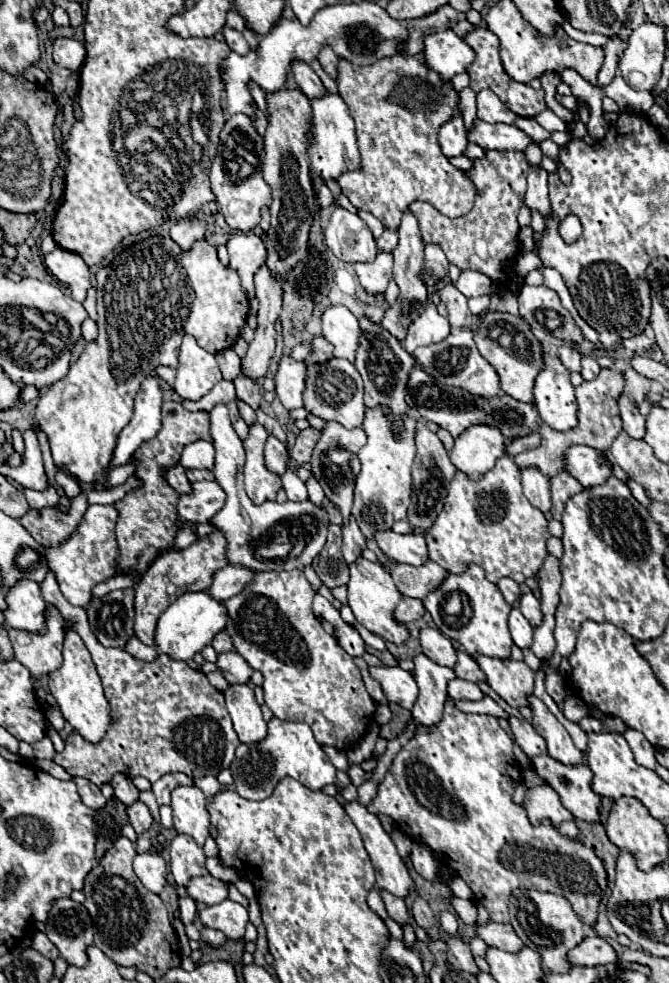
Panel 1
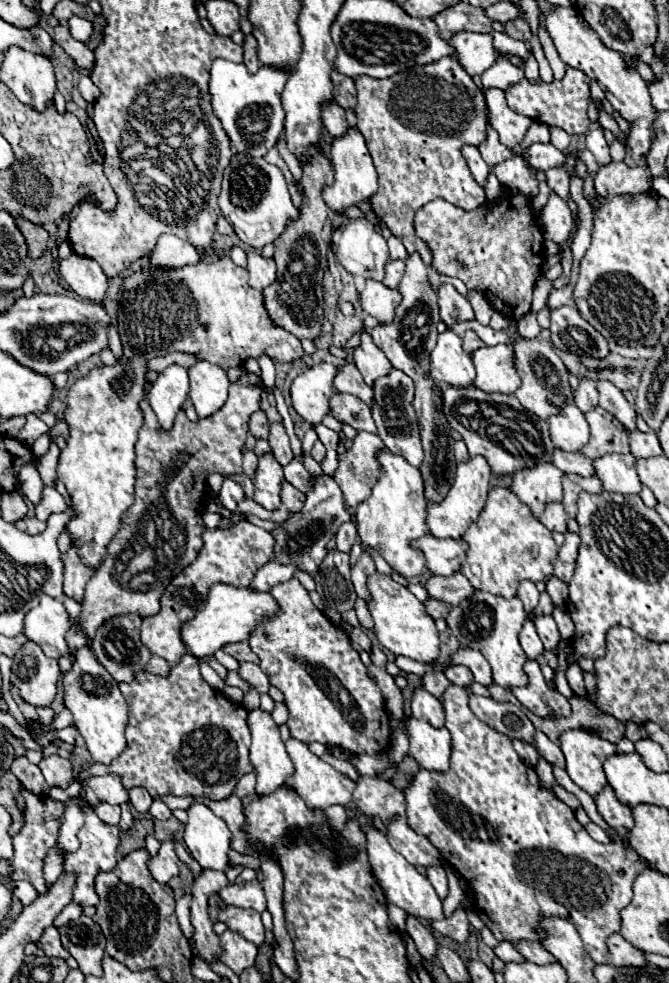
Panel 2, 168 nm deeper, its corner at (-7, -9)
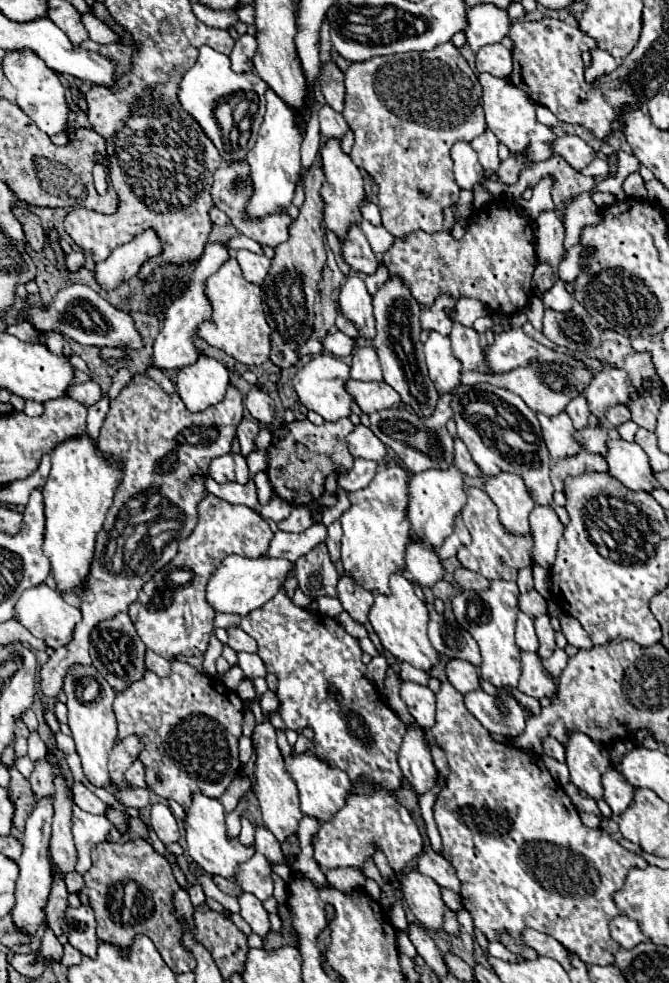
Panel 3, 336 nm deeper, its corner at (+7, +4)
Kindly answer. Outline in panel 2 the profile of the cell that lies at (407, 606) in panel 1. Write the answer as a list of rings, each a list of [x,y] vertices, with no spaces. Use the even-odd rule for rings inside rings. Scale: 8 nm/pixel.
[[[426,600],[424,602],[424,610],[426,610],[428,616],[432,616],[434,620],[438,620],[438,618],[446,618],[448,616],[450,606],[448,604],[440,604],[438,600]]]

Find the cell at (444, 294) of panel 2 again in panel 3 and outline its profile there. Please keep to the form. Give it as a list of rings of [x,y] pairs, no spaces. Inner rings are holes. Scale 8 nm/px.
[[[442,295],[442,299],[438,299],[438,303],[434,303],[434,307],[430,307],[430,311],[424,311],[420,315],[422,329],[426,329],[426,331],[438,331],[444,337],[448,337],[450,329],[452,329],[452,321],[446,317],[444,309],[454,307],[454,303],[456,303],[454,299],[446,299],[446,295]]]

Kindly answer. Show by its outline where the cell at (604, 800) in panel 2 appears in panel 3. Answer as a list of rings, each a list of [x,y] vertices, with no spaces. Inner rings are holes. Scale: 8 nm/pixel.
[[[614,769],[606,771],[606,775],[602,777],[604,783],[604,801],[612,807],[614,815],[624,813],[632,801],[634,801],[634,787]]]

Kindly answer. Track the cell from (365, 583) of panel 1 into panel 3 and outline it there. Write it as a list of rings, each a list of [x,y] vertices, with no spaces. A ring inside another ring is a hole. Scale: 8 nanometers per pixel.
[[[392,575],[392,595],[376,595],[374,607],[370,609],[370,623],[376,635],[382,641],[382,647],[392,653],[398,661],[406,661],[420,669],[432,669],[440,661],[440,653],[432,647],[428,639],[428,609],[416,597],[410,581],[402,579],[402,575]]]

